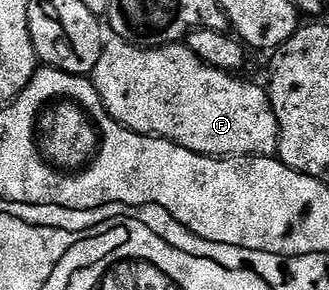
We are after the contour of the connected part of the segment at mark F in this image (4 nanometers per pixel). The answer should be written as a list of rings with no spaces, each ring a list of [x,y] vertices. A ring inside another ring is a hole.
[[[112,38],[106,44],[89,76],[103,102],[103,108],[122,127],[138,135],[167,139],[198,155],[238,157],[240,155],[274,156],[279,149],[279,126],[273,113],[271,96],[255,83],[242,83],[238,74],[210,67],[186,45],[170,47],[135,47],[123,39]]]

